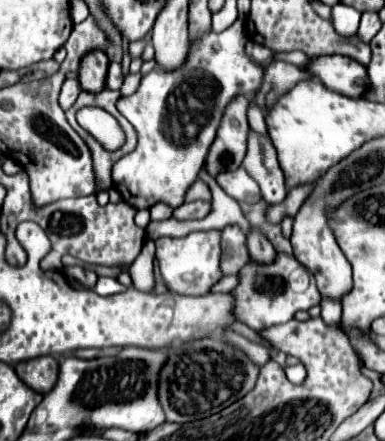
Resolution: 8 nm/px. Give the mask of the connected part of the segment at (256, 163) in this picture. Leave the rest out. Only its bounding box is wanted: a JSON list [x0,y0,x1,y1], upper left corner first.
[242,131,288,203]

